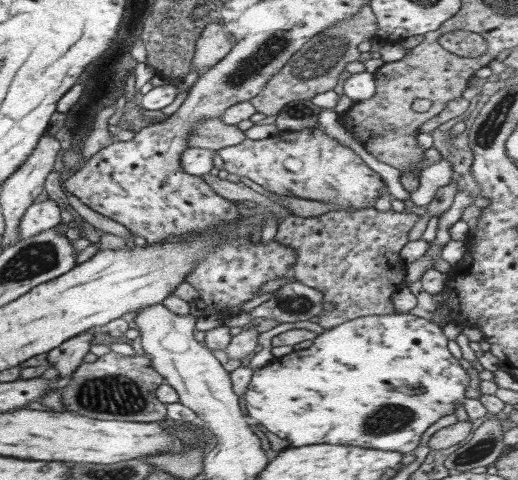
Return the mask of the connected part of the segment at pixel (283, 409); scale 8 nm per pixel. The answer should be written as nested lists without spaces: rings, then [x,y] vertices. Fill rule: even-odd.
[[[396,311],[389,315],[366,315],[350,319],[329,330],[324,330],[318,337],[312,339],[311,346],[305,349],[292,350],[290,353],[276,358],[269,365],[253,369],[249,383],[242,395],[243,409],[245,409],[245,413],[249,417],[254,417],[258,421],[258,425],[265,427],[267,431],[274,433],[277,437],[285,439],[289,447],[327,443],[391,450],[403,454],[411,453],[417,447],[421,434],[427,427],[437,421],[437,419],[453,414],[455,407],[462,405],[463,400],[465,400],[465,388],[469,383],[470,377],[447,350],[447,341],[442,330],[434,322],[407,312]]]

